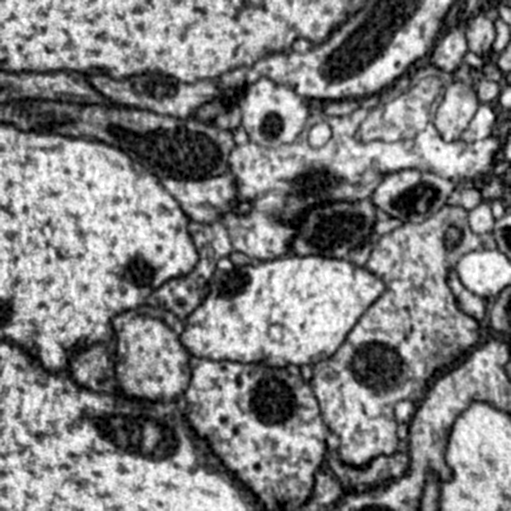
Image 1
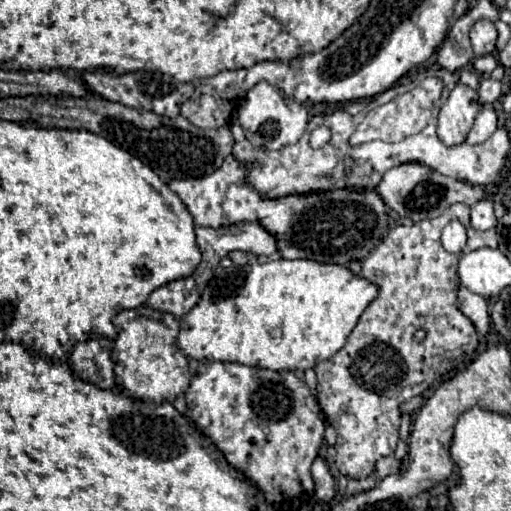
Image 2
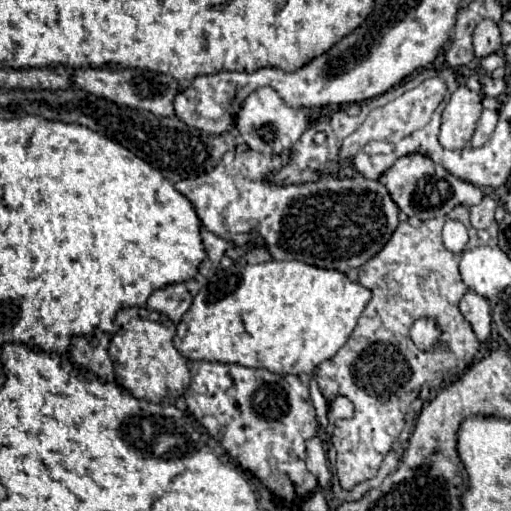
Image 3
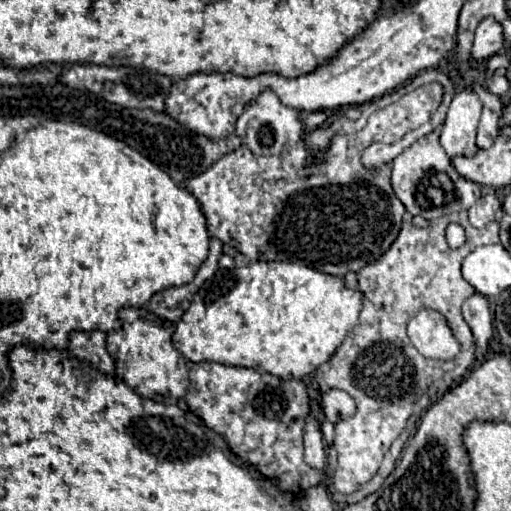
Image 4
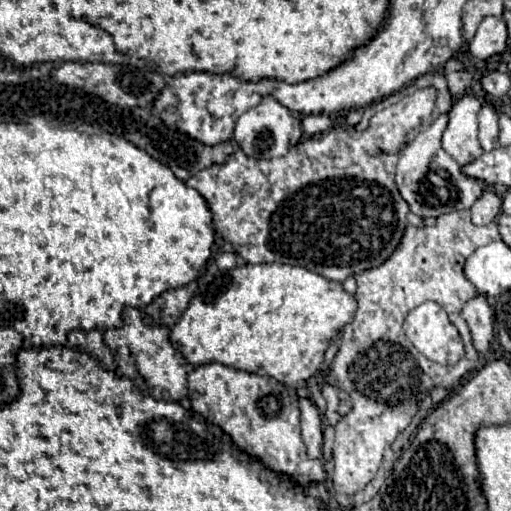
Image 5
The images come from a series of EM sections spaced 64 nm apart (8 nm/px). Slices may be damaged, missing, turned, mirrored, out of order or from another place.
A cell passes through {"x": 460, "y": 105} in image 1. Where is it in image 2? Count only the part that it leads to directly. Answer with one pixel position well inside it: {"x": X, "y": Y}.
{"x": 456, "y": 120}

